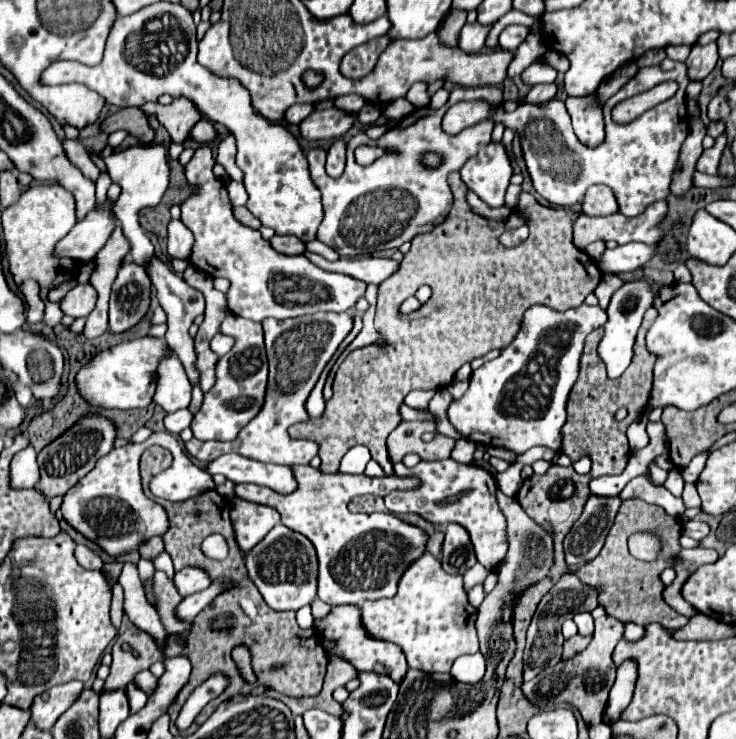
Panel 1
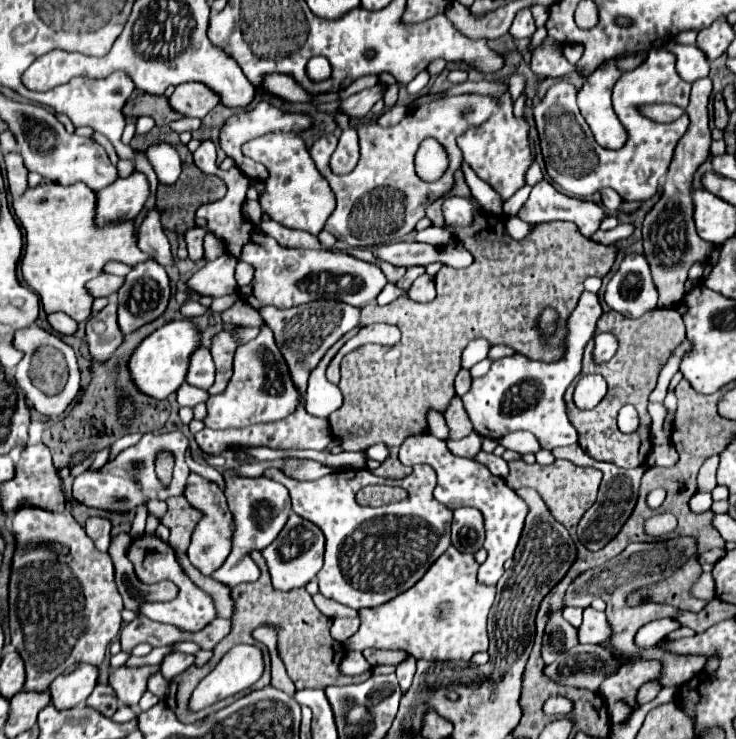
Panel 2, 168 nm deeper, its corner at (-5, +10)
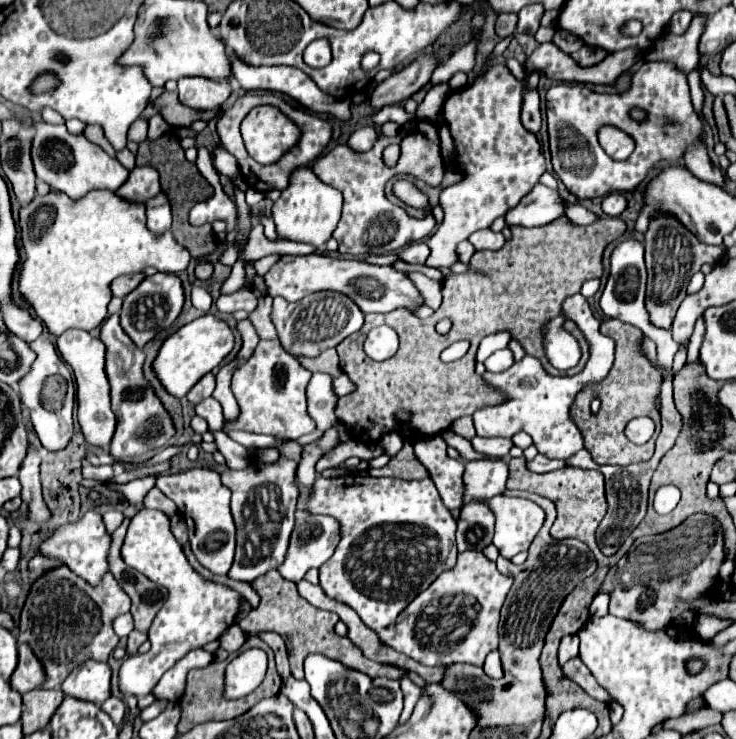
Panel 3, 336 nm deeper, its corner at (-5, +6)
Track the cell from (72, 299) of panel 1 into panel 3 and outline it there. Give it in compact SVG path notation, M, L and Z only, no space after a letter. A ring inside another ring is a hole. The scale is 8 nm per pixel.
M129 274L129 276L119 276L111 282L111 294L117 298L125 298L133 288L137 288L137 284L145 278L145 274Z

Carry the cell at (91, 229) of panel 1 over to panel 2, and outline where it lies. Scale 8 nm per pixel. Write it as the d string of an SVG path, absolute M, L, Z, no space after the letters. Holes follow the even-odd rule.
M135 170L131 176L115 180L111 186L97 192L97 224L107 226L135 218L149 194L149 182L143 172Z

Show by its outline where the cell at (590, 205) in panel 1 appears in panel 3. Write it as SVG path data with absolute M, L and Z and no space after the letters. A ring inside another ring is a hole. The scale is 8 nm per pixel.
M619 192L605 196L605 198L603 198L603 204L601 204L601 208L603 208L603 212L605 212L607 216L619 216L619 214L625 210L625 206L627 206L627 200L625 200L625 196L619 194Z

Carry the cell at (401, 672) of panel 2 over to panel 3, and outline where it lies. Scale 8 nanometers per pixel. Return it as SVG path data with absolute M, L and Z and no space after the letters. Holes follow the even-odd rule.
M401 678L401 690L403 690L403 696L405 696L405 708L401 712L401 720L399 722L405 722L411 716L417 700L421 696L421 690L411 680L407 680L407 678Z

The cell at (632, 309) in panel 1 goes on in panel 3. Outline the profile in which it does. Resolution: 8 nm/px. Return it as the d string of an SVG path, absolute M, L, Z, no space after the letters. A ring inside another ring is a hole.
M625 240L625 242L617 244L617 248L611 254L609 280L607 280L607 286L603 290L603 296L601 296L599 306L605 312L605 316L617 318L621 322L627 322L627 324L633 324L633 326L641 328L643 334L649 336L657 344L657 364L659 364L657 370L659 370L661 376L665 376L661 372L661 368L669 370L673 366L677 344L671 338L671 332L669 330L663 330L663 328L659 328L659 326L655 326L651 322L649 312L645 308L647 270L644 253L644 245L641 242L637 242L637 240Z

